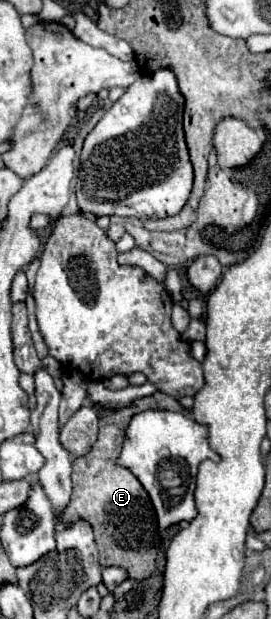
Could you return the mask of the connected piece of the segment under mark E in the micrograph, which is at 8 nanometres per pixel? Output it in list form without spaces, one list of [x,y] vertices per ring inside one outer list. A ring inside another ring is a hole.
[[[161,391],[143,399],[135,399],[129,407],[123,409],[105,409],[97,405],[99,437],[85,457],[73,461],[73,495],[63,511],[63,521],[59,521],[57,517],[57,531],[63,531],[63,527],[69,527],[79,519],[91,523],[101,567],[121,567],[127,571],[129,579],[135,581],[143,581],[155,571],[155,559],[159,553],[159,529],[147,491],[141,487],[141,483],[129,469],[117,465],[117,457],[121,453],[121,443],[125,439],[125,429],[131,417],[147,409],[169,409],[189,413],[179,405],[177,399],[163,395]]]

